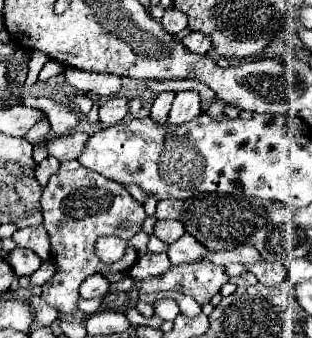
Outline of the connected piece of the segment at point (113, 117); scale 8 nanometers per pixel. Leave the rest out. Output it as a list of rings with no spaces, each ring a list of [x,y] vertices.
[[[114,96],[110,100],[106,100],[102,106],[100,106],[100,122],[112,126],[112,124],[118,124],[126,118],[128,114],[128,108],[126,108],[126,98],[120,98],[120,96]]]

